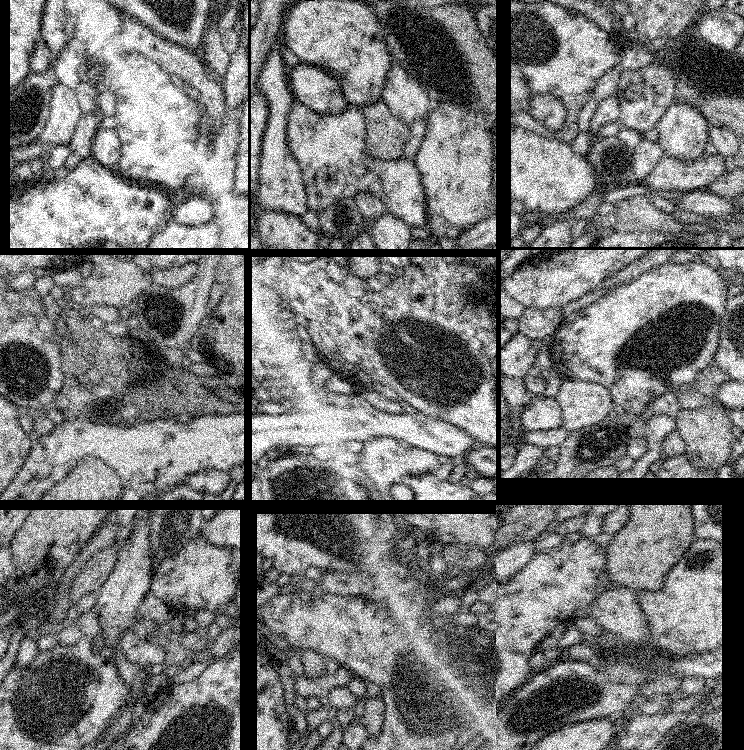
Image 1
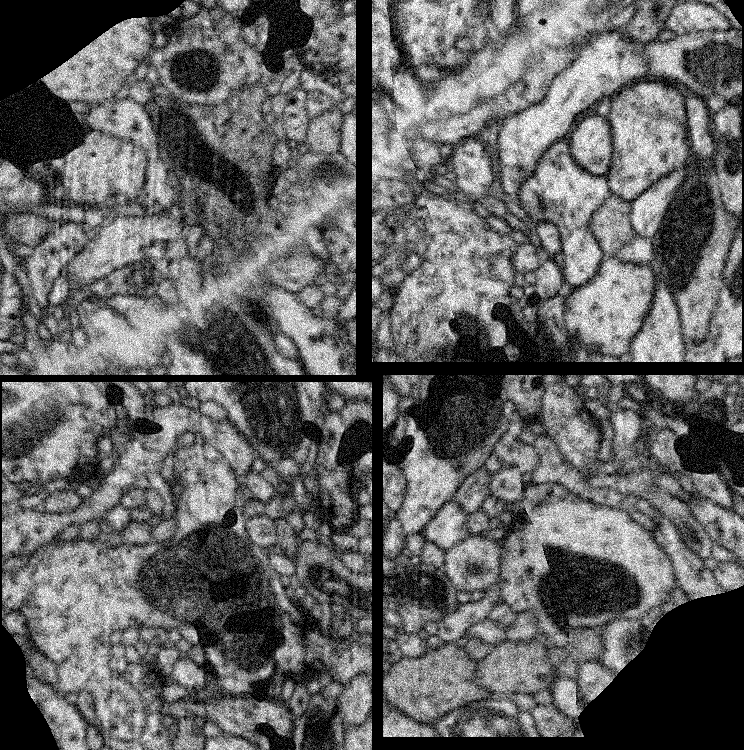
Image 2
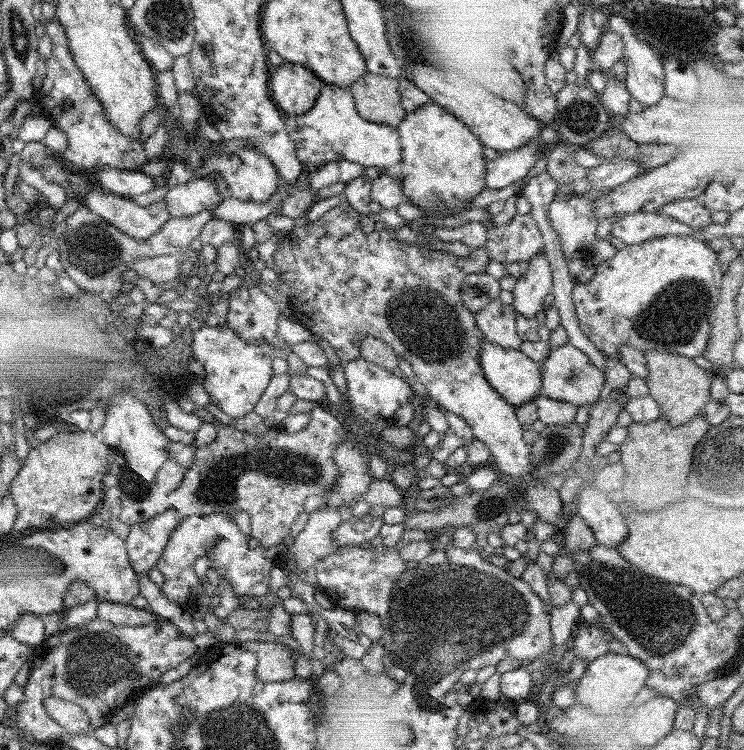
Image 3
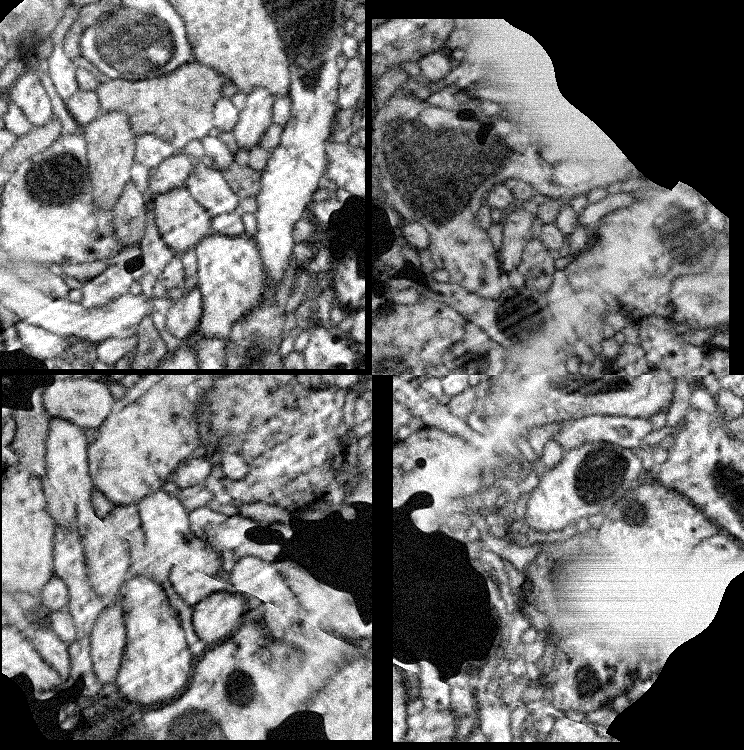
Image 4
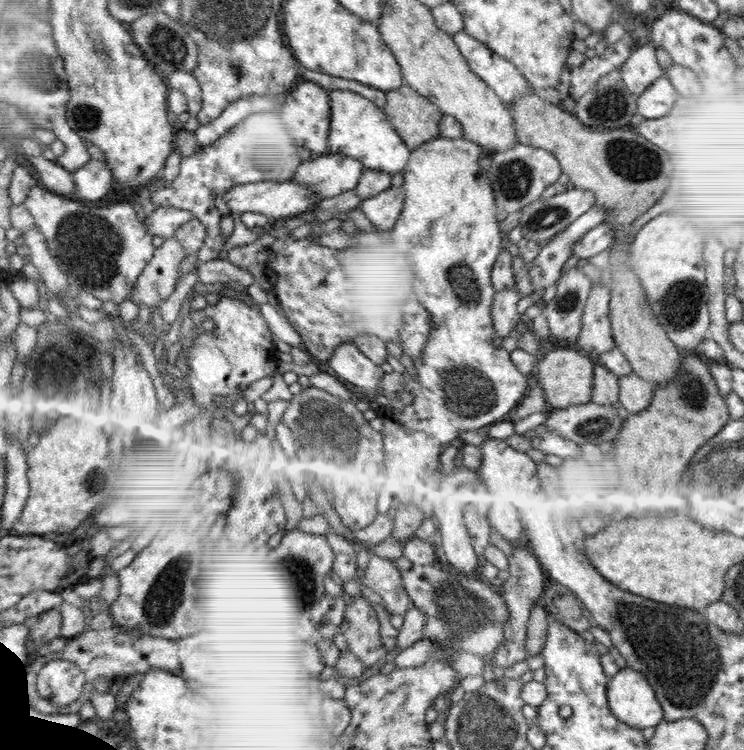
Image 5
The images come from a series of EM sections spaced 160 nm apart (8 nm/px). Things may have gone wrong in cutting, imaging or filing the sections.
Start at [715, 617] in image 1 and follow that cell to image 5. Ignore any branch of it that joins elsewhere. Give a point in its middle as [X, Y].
[673, 561]

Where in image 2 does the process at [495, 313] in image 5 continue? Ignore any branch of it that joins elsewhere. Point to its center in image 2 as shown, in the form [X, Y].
[473, 490]

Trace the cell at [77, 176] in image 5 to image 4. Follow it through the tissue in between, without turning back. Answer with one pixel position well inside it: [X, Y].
[434, 690]

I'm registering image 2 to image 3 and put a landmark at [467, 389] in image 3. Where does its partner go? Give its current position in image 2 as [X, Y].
[418, 485]

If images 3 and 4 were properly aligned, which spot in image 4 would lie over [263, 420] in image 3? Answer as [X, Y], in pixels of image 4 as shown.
[459, 405]

